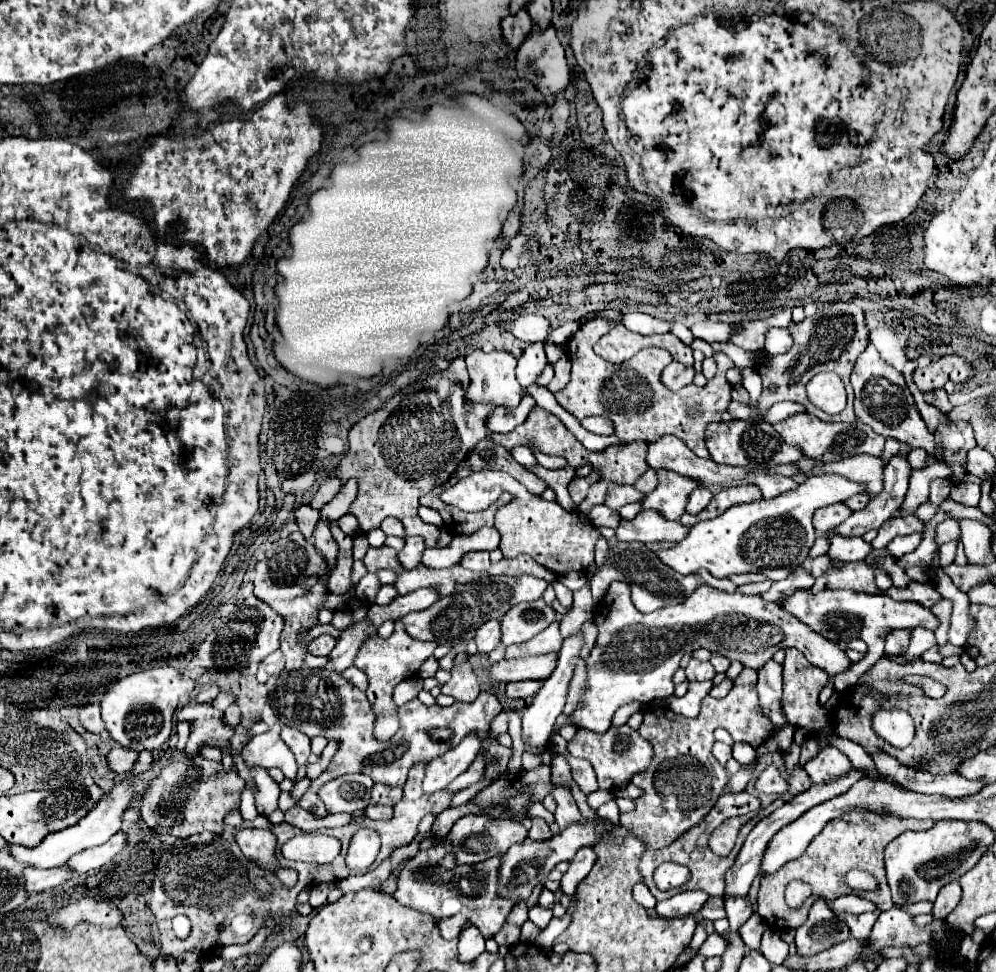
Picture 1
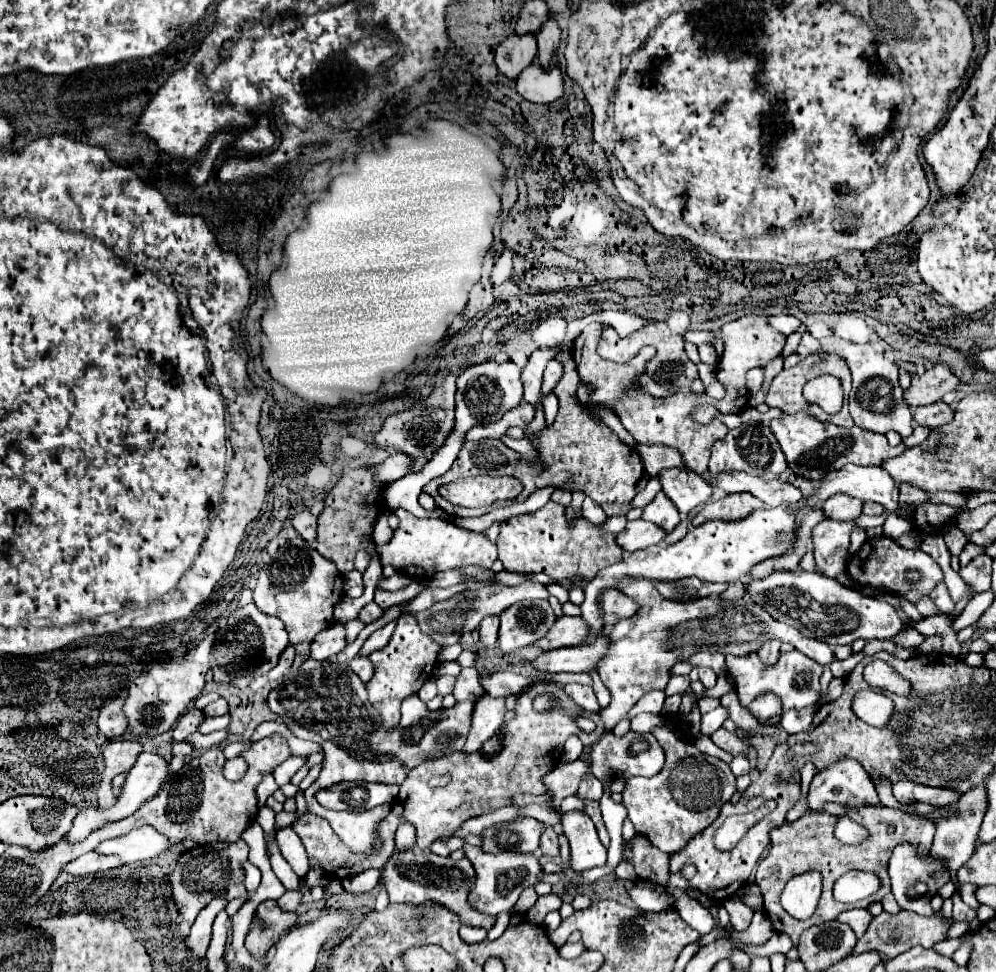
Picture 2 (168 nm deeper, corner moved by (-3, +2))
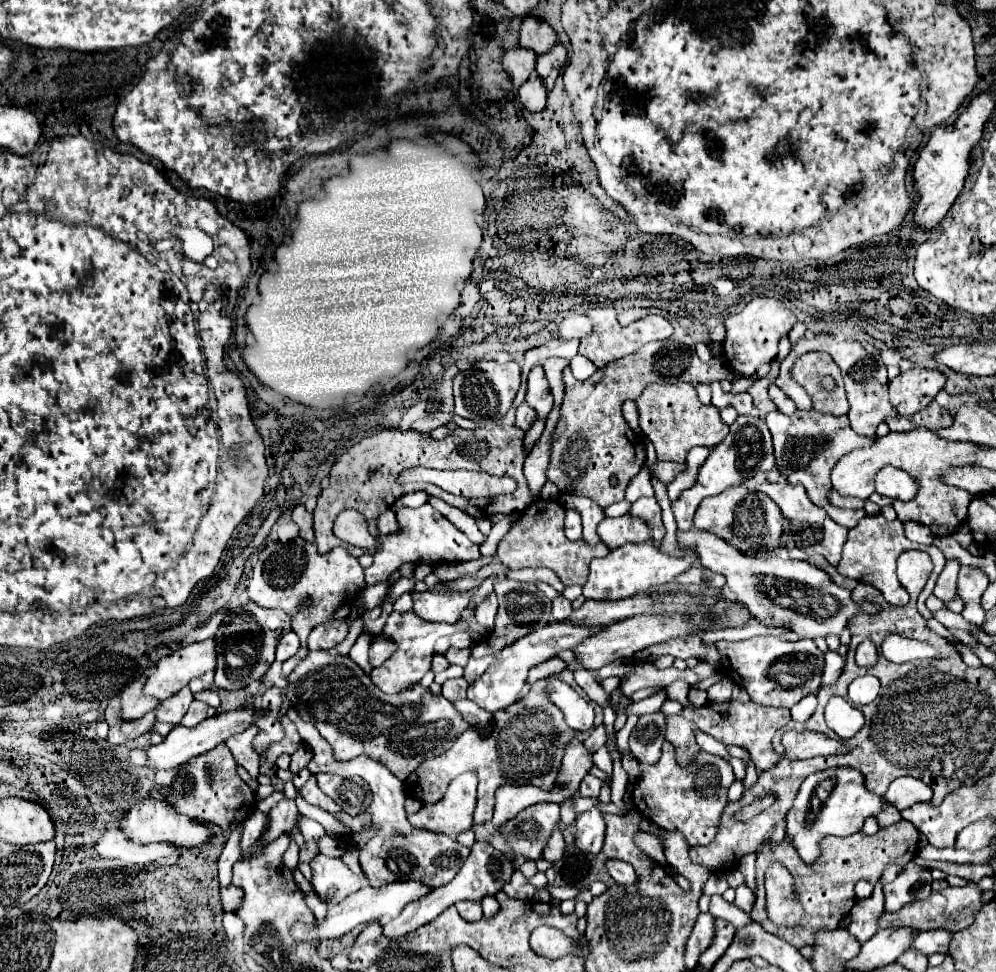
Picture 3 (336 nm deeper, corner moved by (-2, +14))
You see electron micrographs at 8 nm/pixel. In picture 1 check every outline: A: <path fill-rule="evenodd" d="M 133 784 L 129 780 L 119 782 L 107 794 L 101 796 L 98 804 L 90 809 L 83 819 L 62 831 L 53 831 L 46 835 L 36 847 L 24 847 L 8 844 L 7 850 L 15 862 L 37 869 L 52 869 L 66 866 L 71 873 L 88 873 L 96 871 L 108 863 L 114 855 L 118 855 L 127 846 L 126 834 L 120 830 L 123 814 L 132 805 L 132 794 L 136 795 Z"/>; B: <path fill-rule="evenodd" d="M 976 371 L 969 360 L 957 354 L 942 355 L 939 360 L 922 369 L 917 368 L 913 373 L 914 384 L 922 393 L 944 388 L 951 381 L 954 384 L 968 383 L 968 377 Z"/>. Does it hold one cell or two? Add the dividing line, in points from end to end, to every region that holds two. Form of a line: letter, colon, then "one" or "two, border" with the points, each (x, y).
A: two, border (120, 830), (101, 844), (83, 848), (76, 852), (65, 865)
B: one

